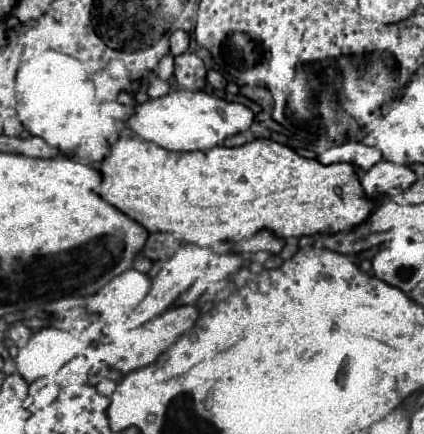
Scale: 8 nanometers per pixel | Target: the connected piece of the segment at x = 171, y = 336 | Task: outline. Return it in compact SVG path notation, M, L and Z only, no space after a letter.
M173 307L173 309L167 309L165 313L161 313L159 317L147 321L143 327L135 329L133 331L133 341L131 341L131 347L129 345L119 345L119 343L107 343L107 345L101 345L101 361L117 371L121 371L123 375L125 373L131 373L139 367L145 367L149 363L153 363L165 349L169 349L183 333L187 333L193 323L195 323L195 309L193 307Z

